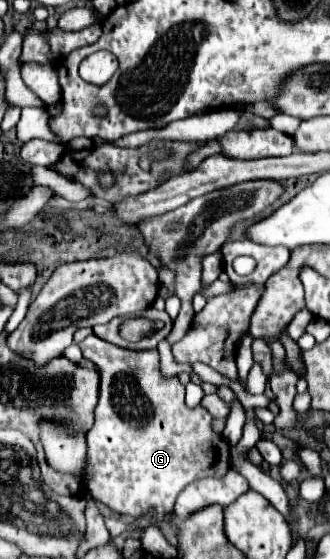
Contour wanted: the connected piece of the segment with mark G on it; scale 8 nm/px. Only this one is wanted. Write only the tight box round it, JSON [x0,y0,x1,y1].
[78,335,230,521]

